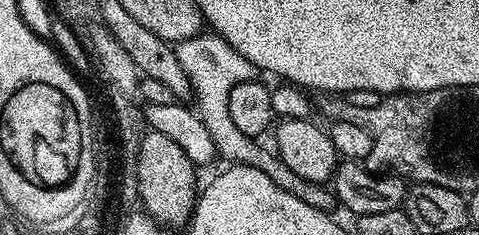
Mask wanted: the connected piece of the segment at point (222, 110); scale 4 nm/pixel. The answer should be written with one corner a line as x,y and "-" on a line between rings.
203,32
176,43
174,50
179,64
182,65
193,86
195,108
200,118
207,124
207,132
211,132
211,140
215,140
218,155
222,159
225,157
226,163
259,168
259,172
271,176
271,180
275,180
275,184
279,184
283,192
291,192
291,196
299,196
299,200
303,200
303,204
311,204
311,208
319,208
326,212
338,209
337,196
328,185
308,182
295,176
295,172
291,172
291,168
287,168
287,164
283,164
283,160
278,158
272,149
264,150
260,146
262,144
260,141
243,136
243,132
235,128
235,123
232,122
228,111
228,97
235,84
254,81
258,77
257,67
245,56
240,56
239,52
222,37
212,32

